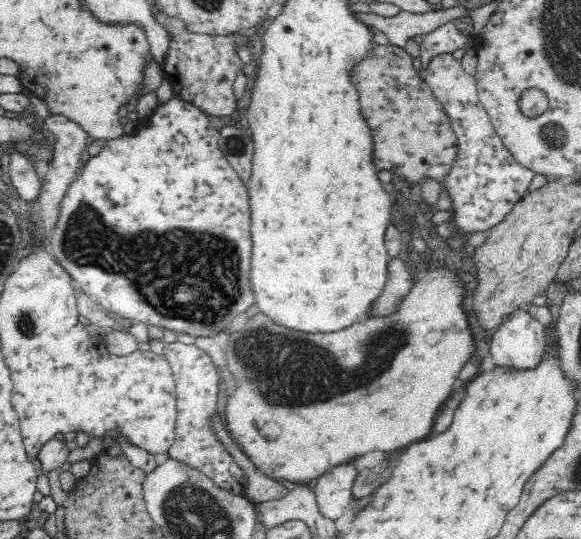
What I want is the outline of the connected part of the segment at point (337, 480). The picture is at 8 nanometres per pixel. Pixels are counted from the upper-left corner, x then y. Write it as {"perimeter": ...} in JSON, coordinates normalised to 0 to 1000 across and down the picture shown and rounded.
{"perimeter":[[[604,850],[570,865],[539,892],[549,948],[561,961],[575,967],[602,942],[609,928],[609,894],[621,879],[613,853]]]}

